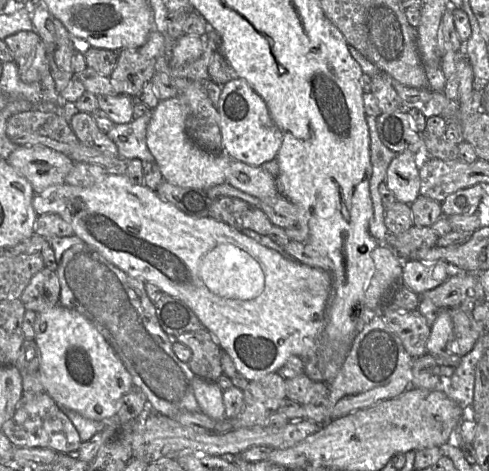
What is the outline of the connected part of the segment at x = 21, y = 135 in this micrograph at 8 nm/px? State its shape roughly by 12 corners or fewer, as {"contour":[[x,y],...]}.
{"contour":[[38,110],[11,116],[17,146],[67,156],[79,143],[64,117]]}

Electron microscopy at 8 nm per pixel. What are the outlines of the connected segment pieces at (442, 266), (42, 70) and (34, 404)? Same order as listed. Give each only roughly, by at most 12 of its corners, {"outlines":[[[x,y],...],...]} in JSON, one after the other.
{"outlines":[[[403,260],[401,282],[418,295],[452,274],[444,261]],[[34,30],[4,39],[24,83],[50,73]],[[46,392],[23,394],[2,430],[14,447],[82,444]]]}

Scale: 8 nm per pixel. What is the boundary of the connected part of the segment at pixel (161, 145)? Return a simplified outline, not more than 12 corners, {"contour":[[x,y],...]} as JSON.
{"contour":[[180,97],[152,111],[147,146],[163,180],[207,190],[230,157],[186,132]]}

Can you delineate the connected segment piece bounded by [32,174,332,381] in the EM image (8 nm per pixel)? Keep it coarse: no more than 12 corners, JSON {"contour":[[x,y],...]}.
{"contour":[[124,174],[38,216],[184,301],[248,381],[312,355],[332,275]]}

